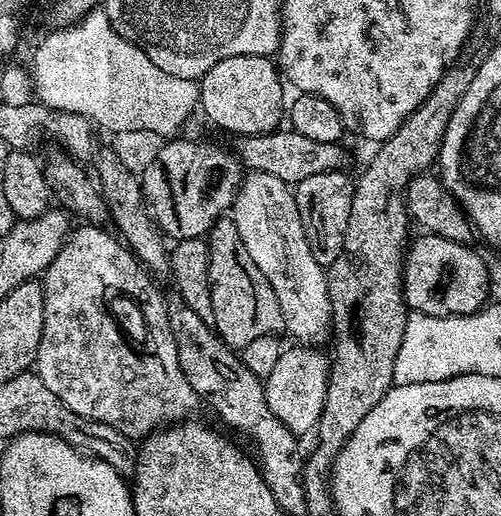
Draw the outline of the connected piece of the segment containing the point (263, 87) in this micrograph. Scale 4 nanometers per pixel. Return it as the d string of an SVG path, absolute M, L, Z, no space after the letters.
M241 55L240 57L224 57L224 61L216 61L216 65L212 65L212 69L208 69L208 73L203 75L200 80L198 89L198 101L200 104L200 111L203 111L208 118L214 123L219 123L224 130L230 131L231 136L235 135L259 135L260 133L268 133L275 130L279 126L278 123L283 122L284 119L284 103L282 107L282 83L284 87L284 79L280 74L279 68L276 66L275 60L269 55Z

